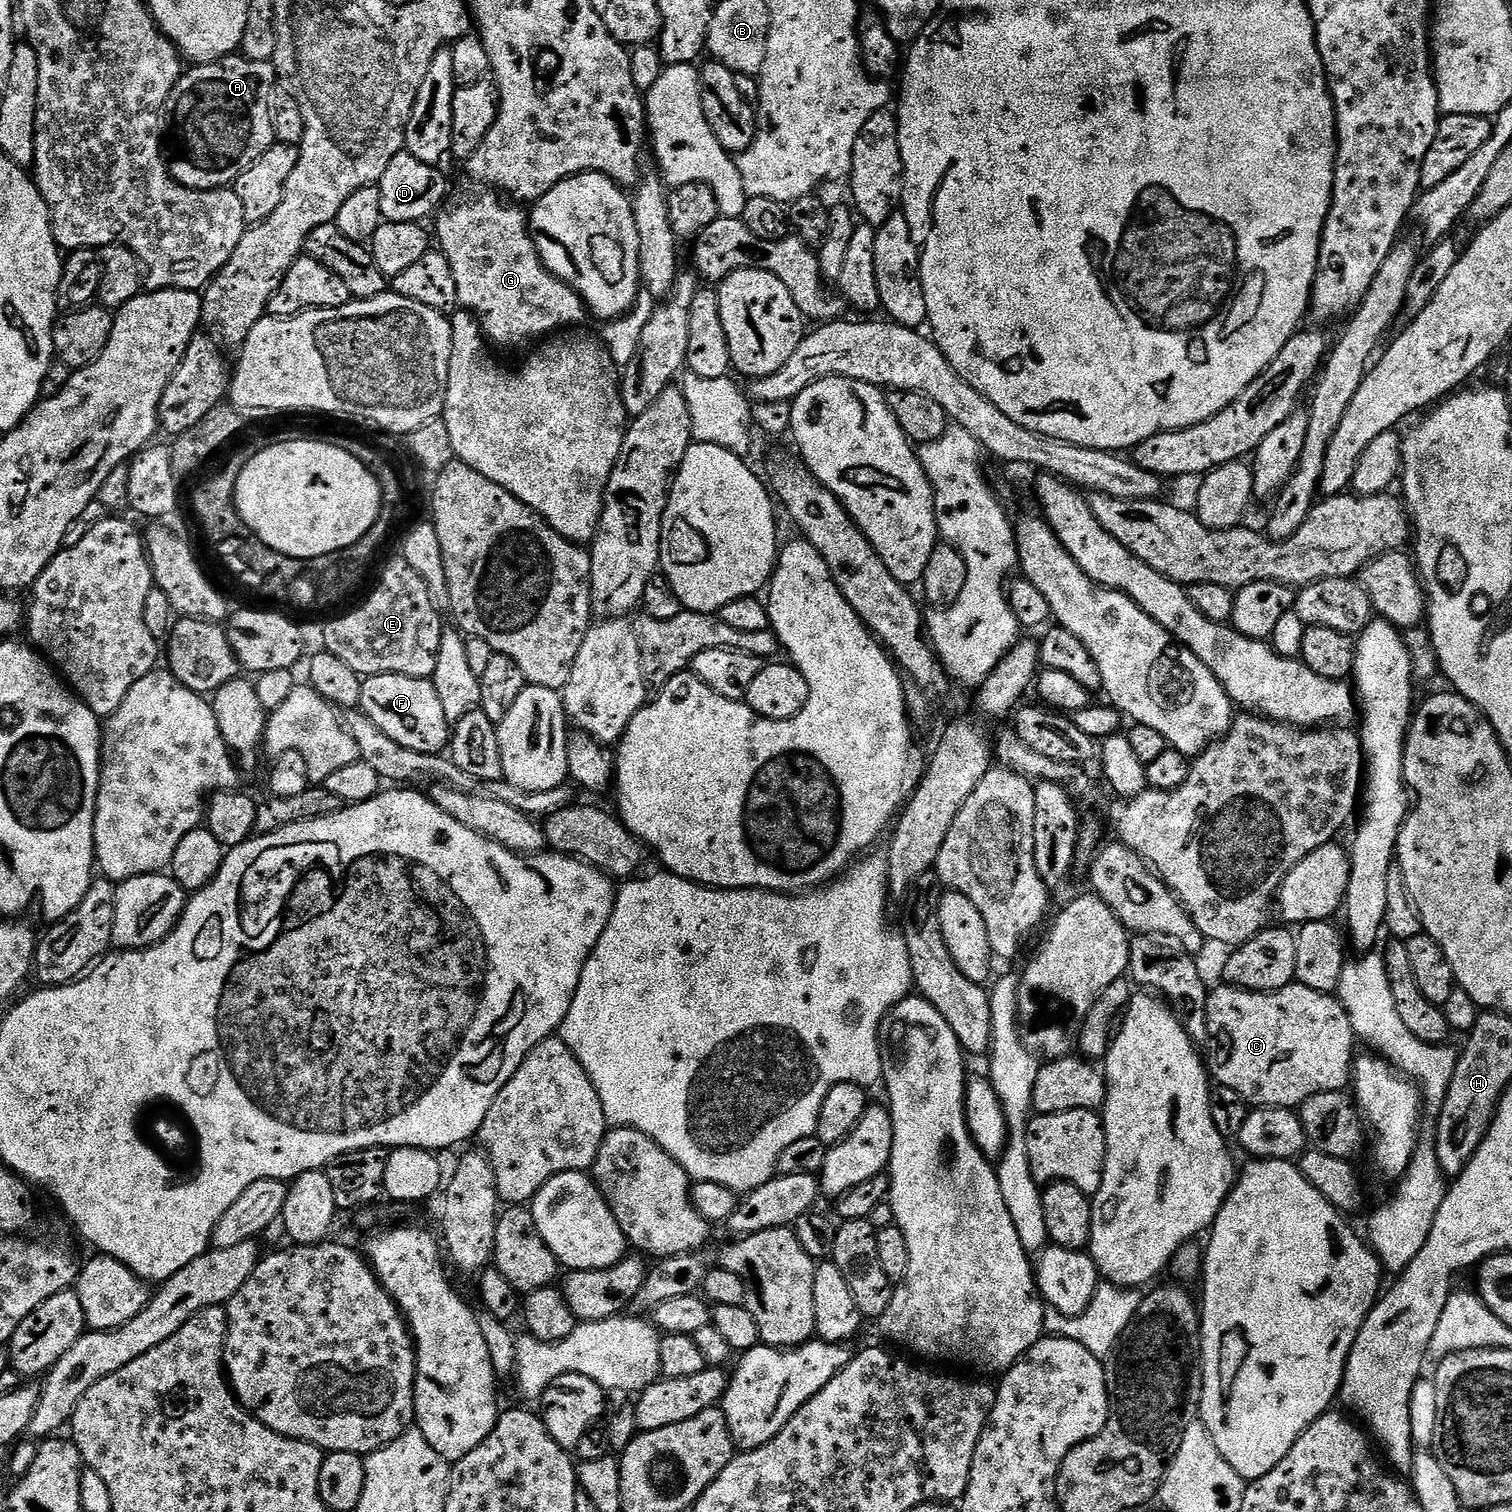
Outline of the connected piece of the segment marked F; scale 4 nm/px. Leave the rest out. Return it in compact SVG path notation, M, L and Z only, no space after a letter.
M398 674L369 676L362 686L359 711L365 712L382 734L394 738L398 746L406 746L422 754L440 754L449 747L450 722L442 711L438 690L434 690L431 679L419 680Z

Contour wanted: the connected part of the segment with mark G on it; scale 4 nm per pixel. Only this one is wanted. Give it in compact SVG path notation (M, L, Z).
M480 190L477 196L454 205L449 212L441 211L435 217L434 240L440 243L437 244L438 250L446 262L450 262L450 270L454 273L457 305L463 311L471 312L480 324L481 333L500 348L520 348L561 330L579 329L576 327L586 323L590 317L590 309L579 294L540 263L540 254L534 247L534 236L530 231L529 213L520 208L523 207L509 202L495 190Z

